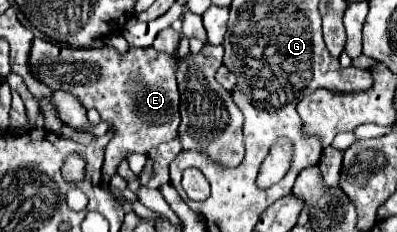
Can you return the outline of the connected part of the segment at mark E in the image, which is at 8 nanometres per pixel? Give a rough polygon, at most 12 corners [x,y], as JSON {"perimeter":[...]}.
{"perimeter":[[36,38],[30,66],[116,130],[128,154],[178,136],[174,56]]}

